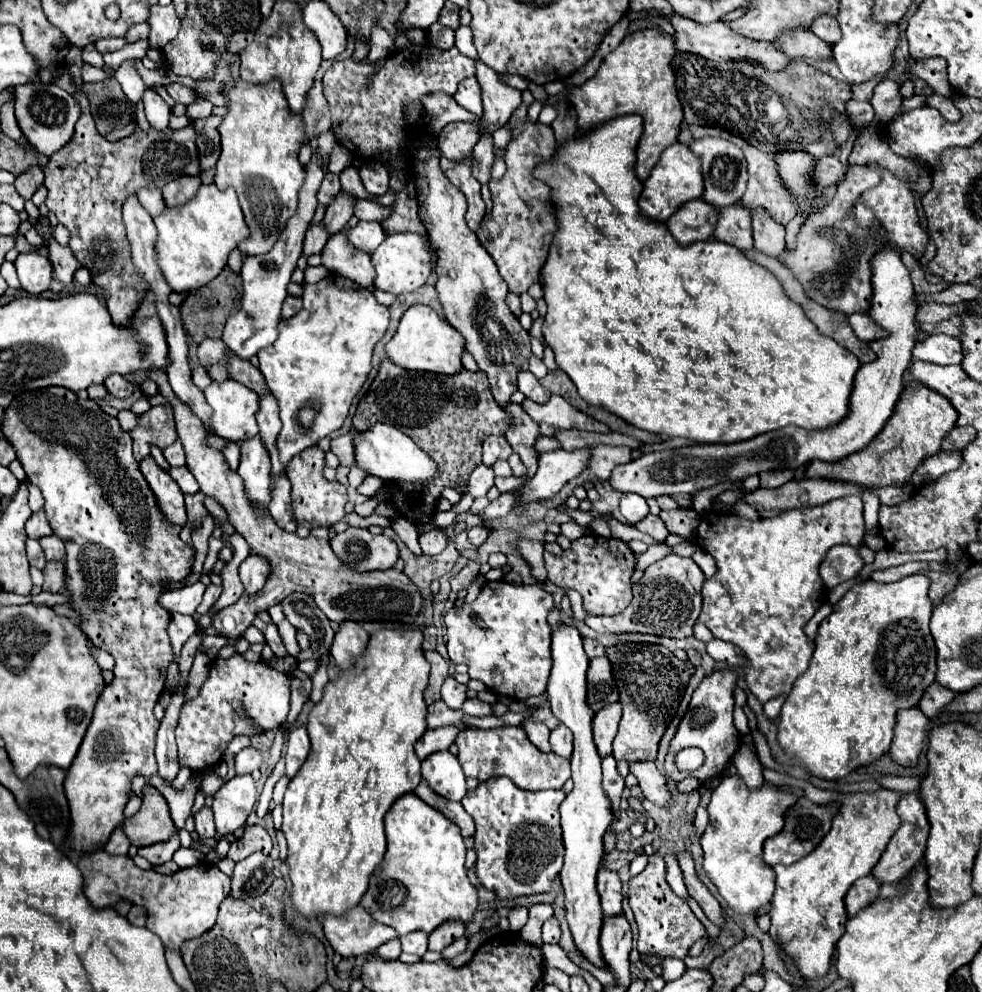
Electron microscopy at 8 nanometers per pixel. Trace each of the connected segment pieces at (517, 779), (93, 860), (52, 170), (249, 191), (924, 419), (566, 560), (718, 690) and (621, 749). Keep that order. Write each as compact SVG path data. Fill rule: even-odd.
M499 727L499 729L463 729L455 739L459 747L459 763L465 777L475 777L477 781L487 781L495 775L509 777L517 787L527 791L561 789L571 777L569 759L555 753L541 753L525 735L521 727Z
M97 851L93 855L83 855L77 861L77 867L83 875L83 893L95 909L113 907L121 897L131 905L143 907L147 911L145 927L161 937L165 949L173 951L179 951L185 941L203 935L211 925L215 925L219 903L229 895L231 887L231 879L221 873L217 865L203 867L203 863L179 869L171 877L165 877L153 869L139 869L127 855L115 857Z
M77 89L73 97L81 105L81 119L75 125L71 141L49 157L45 171L47 209L55 213L57 221L69 229L69 247L77 261L91 271L93 285L103 293L107 309L117 325L123 325L135 313L147 283L139 283L139 273L131 263L131 247L127 247L127 233L123 227L121 207L127 195L139 189L159 189L181 175L199 175L199 155L195 145L195 129L181 131L165 129L149 133L137 129L127 139L117 143L105 141L93 123L87 97Z
M239 79L239 83L235 83L235 87L231 89L227 115L219 125L219 133L221 133L221 157L215 167L217 169L215 185L219 185L219 189L233 187L237 191L245 215L245 223L251 231L251 237L239 245L239 251L245 255L263 255L273 249L289 217L293 217L297 211L299 189L305 179L305 169L297 159L299 149L305 143L305 123L301 119L301 113L293 113L287 107L287 99L283 95L283 87L279 81L271 81L263 87L255 87L253 83Z
M911 381L903 389L905 391L895 405L895 415L891 415L887 427L883 427L883 431L863 451L849 455L847 459L839 459L839 463L823 463L821 459L815 459L809 463L805 475L851 481L871 489L885 485L905 485L907 479L911 479L915 473L917 465L941 449L943 437L955 427L957 411L947 397L937 395L937 391L923 387L921 383Z
M585 535L571 543L563 555L545 551L545 567L551 583L561 589L575 589L583 597L589 615L615 615L631 603L631 575L635 571L635 553L619 539Z
M721 669L721 671L713 671L711 675L707 675L699 683L699 687L693 691L689 709L679 723L679 729L671 741L671 747L669 747L669 753L665 759L665 771L671 779L683 781L687 775L693 775L701 781L707 781L707 779L713 779L725 771L729 759L739 749L739 731L733 725L733 705L735 705L733 691L735 691L735 687L737 687L737 671L735 669ZM683 745L703 747L705 763L693 773L683 773L675 767L675 755L683 749Z
M625 643L607 649L607 657L613 665L613 677L621 693L623 717L619 723L617 737L613 741L613 757L619 761L655 761L657 745L675 717L675 711L683 699L689 677L695 667L689 661L677 659L669 649L661 645Z

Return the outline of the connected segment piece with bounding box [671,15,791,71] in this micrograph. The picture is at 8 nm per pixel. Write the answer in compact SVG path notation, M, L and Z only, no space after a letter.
M673 15L671 23L675 27L675 47L683 53L695 53L695 55L701 55L711 61L739 61L739 59L743 59L749 63L763 63L771 71L783 71L783 67L787 67L787 63L791 63L791 59L787 55L783 55L783 51L775 51L775 47L771 47L771 43L747 39L747 37L731 31L731 27L723 21L701 25L691 19L685 19L681 15Z

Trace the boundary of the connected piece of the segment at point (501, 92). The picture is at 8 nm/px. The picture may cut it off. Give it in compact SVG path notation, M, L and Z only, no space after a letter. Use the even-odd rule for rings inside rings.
M483 61L477 63L477 81L483 89L483 117L481 117L481 135L493 135L503 127L515 107L521 105L521 93L513 87L507 87L499 75L487 67Z

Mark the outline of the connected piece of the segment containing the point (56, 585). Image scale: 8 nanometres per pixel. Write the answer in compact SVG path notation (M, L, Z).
M49 561L47 567L43 569L43 575L45 575L43 591L59 593L65 587L65 561Z

